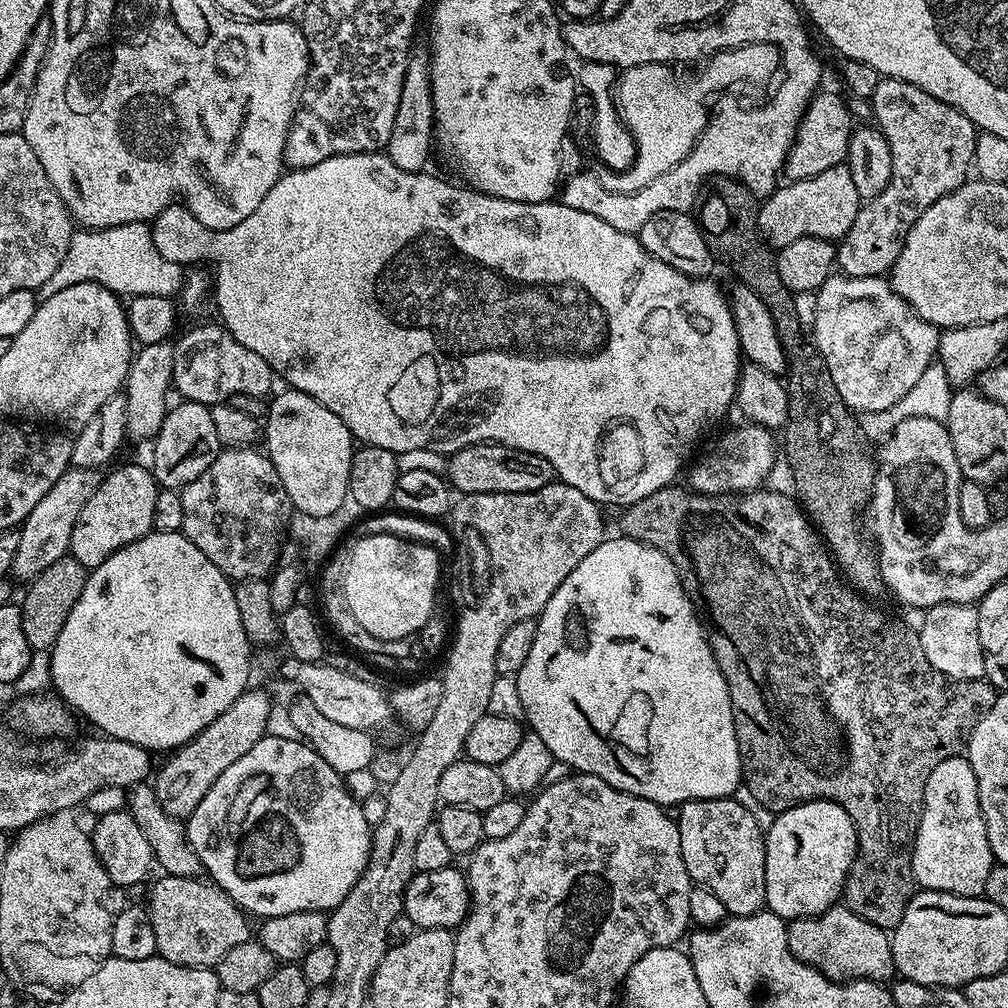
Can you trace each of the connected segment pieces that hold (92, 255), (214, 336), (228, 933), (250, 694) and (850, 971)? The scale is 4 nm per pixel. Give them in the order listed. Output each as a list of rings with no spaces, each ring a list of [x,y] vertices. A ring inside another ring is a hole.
[[[130,222],[129,224],[114,226],[113,228],[90,228],[87,230],[79,231],[73,244],[68,248],[68,258],[59,264],[58,270],[54,270],[54,274],[50,274],[50,278],[46,278],[46,282],[42,282],[42,286],[40,288],[35,289],[35,294],[37,301],[42,301],[46,298],[51,298],[53,294],[58,294],[58,290],[66,290],[66,286],[78,286],[78,282],[94,282],[95,284],[106,286],[106,290],[115,292],[116,295],[121,298],[131,298],[133,296],[167,296],[172,298],[175,297],[182,288],[185,275],[185,269],[181,267],[181,265],[175,264],[174,262],[166,262],[166,258],[164,258],[162,254],[158,254],[158,246],[154,246],[152,230],[147,223]]]
[[[219,323],[204,324],[194,329],[189,336],[181,338],[180,344],[184,348],[192,348],[189,352],[181,351],[173,362],[172,383],[184,400],[211,406],[231,401],[233,396],[267,397],[273,391],[272,368],[258,358],[254,350],[246,350],[246,346],[242,346],[242,342],[238,342],[238,338],[230,335]]]
[[[161,875],[159,879],[151,881],[152,889],[148,892],[148,900],[146,899],[150,924],[154,926],[157,956],[161,956],[166,962],[187,968],[212,968],[229,950],[234,950],[234,946],[242,946],[242,942],[249,940],[249,917],[244,909],[235,904],[211,879],[166,875]]]
[[[249,687],[206,730],[202,730],[188,744],[175,749],[167,757],[164,765],[159,765],[154,776],[154,787],[158,794],[158,802],[162,802],[162,810],[166,814],[177,818],[187,818],[192,811],[206,798],[206,790],[214,786],[218,778],[222,778],[223,772],[238,762],[242,754],[247,754],[267,733],[267,719],[270,718],[274,700],[267,696],[260,688]]]
[[[837,906],[817,916],[793,920],[787,925],[790,950],[802,962],[816,968],[831,980],[874,980],[888,982],[897,975],[892,942],[883,928],[858,918],[854,910]]]

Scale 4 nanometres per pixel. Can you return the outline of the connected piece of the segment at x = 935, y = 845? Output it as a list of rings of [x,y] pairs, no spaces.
[[[963,755],[951,756],[934,770],[924,791],[924,813],[920,819],[920,829],[916,835],[916,845],[912,851],[912,878],[921,889],[929,892],[945,892],[959,896],[983,896],[986,878],[993,866],[990,838],[986,838],[986,822],[978,802],[978,778]]]

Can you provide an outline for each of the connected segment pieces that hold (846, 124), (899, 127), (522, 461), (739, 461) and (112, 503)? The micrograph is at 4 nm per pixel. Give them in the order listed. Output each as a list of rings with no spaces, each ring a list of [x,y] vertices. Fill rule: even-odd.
[[[817,91],[808,103],[804,117],[800,119],[796,137],[784,163],[783,175],[789,181],[814,178],[814,174],[822,174],[822,170],[830,170],[830,166],[838,166],[848,159],[848,143],[852,137],[854,117],[843,99],[840,101],[838,97],[824,91]]]
[[[881,78],[878,82],[878,90],[874,90],[870,103],[871,119],[890,146],[892,169],[886,190],[882,190],[882,194],[867,201],[858,210],[858,218],[854,218],[854,226],[850,226],[848,233],[838,241],[836,268],[843,275],[854,278],[870,278],[891,273],[898,254],[902,254],[902,246],[906,242],[906,234],[910,234],[910,226],[914,226],[914,222],[918,222],[918,218],[922,218],[922,214],[926,214],[926,210],[930,210],[930,206],[934,206],[938,198],[960,188],[969,179],[974,168],[978,135],[976,125],[970,122],[970,118],[966,118],[966,114],[934,98],[934,94],[926,94],[926,90],[910,82]]]
[[[471,444],[462,450],[451,453],[446,460],[446,479],[453,489],[460,494],[526,494],[530,490],[542,490],[542,486],[557,479],[554,466],[533,452],[511,448],[505,444]]]
[[[741,423],[741,428],[732,428],[692,469],[689,467],[687,487],[707,496],[726,496],[759,489],[768,479],[778,456],[778,440],[769,429],[757,424]]]
[[[124,464],[101,479],[98,490],[90,497],[90,502],[82,506],[74,534],[70,534],[70,554],[89,570],[97,568],[106,558],[110,558],[127,544],[141,540],[153,531],[154,498],[158,498],[160,488],[156,477],[147,467],[140,464]]]

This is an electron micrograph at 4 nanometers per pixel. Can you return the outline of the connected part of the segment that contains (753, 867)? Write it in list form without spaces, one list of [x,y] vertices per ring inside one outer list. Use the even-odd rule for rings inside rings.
[[[735,798],[723,800],[691,800],[679,805],[680,816],[675,817],[678,834],[682,838],[682,862],[690,874],[693,885],[712,891],[722,902],[727,915],[749,916],[765,907],[766,898],[766,846],[765,829],[758,826],[754,814],[746,810]]]

